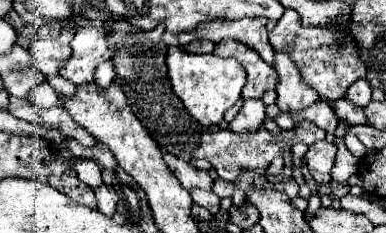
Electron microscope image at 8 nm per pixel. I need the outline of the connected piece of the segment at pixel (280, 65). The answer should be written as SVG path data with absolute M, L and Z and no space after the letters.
M275 51L275 69L279 73L277 105L283 113L299 111L319 99L317 91L313 91L309 85L305 85L293 57L285 55L285 51Z

